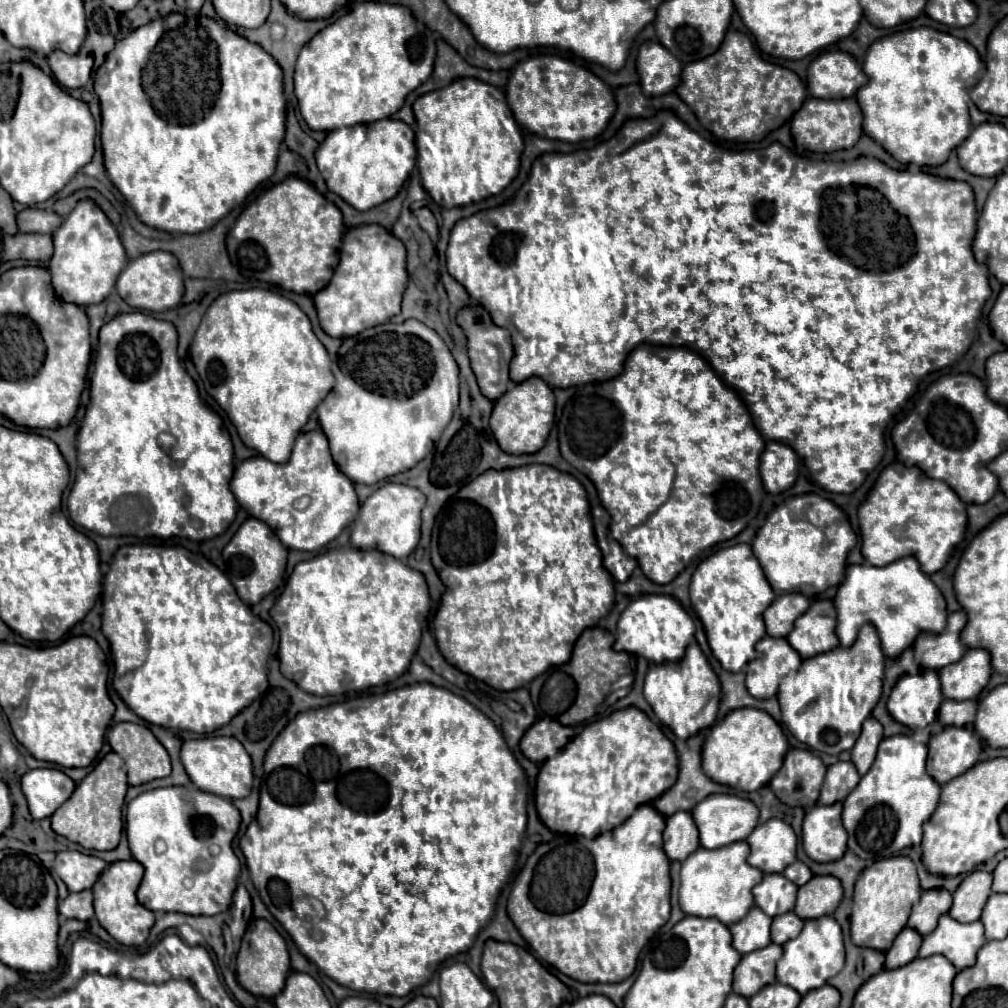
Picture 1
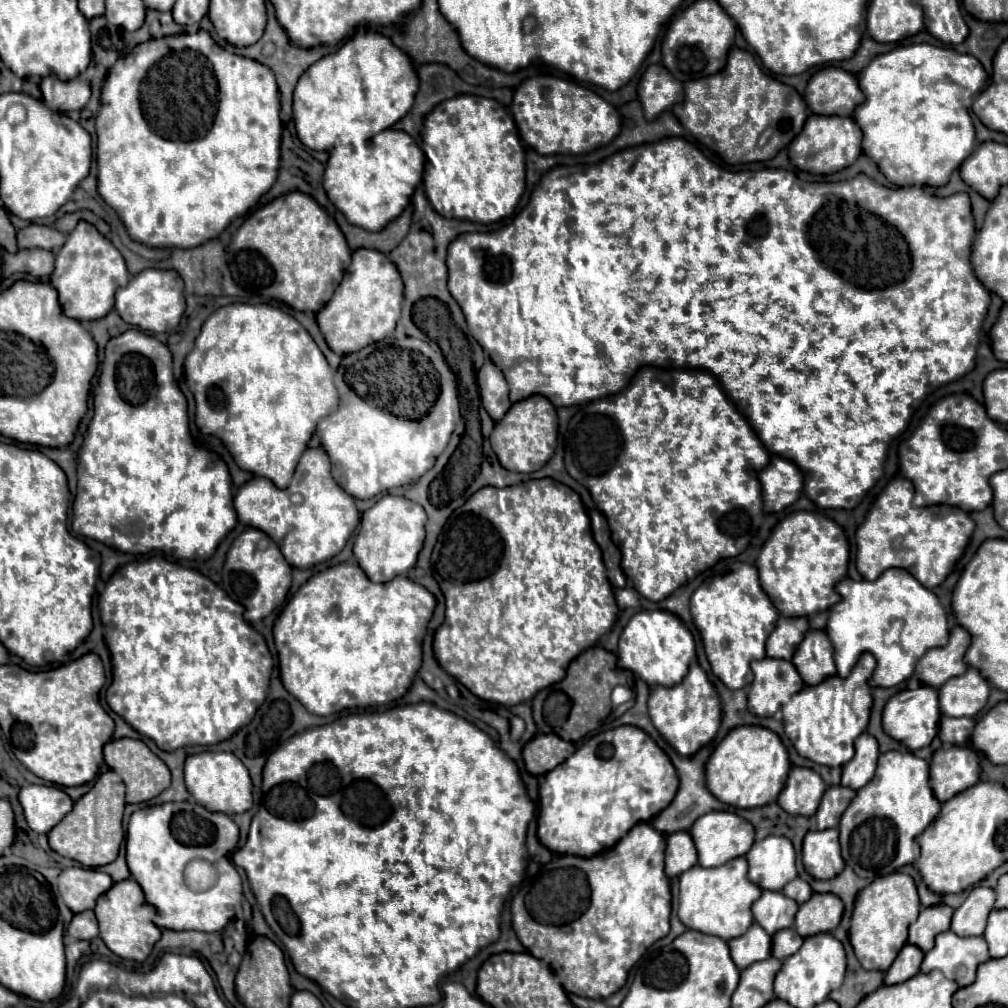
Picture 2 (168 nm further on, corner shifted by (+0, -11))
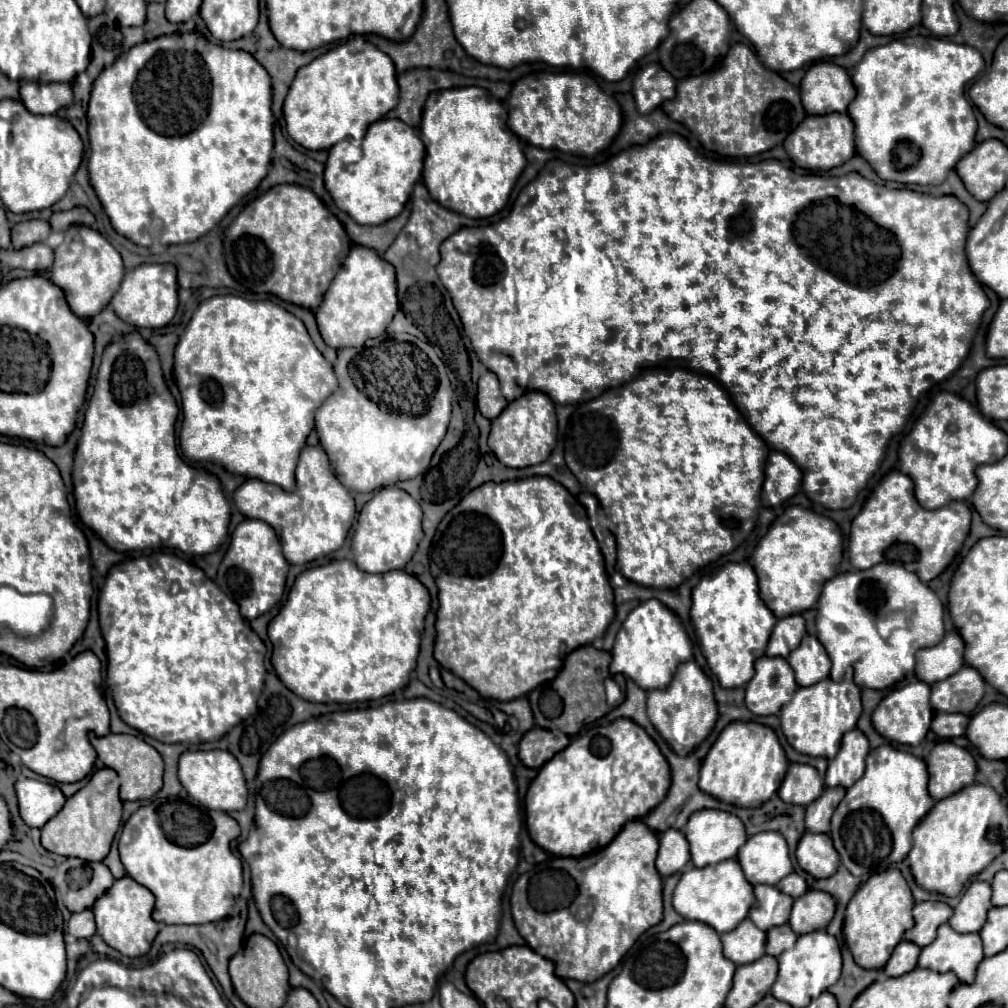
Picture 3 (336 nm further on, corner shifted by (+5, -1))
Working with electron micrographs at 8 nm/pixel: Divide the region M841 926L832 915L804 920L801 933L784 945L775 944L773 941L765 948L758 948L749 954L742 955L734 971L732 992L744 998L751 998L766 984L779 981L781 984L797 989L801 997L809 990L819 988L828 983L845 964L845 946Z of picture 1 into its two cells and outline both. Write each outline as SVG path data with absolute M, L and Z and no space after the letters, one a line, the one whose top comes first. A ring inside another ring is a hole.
M832 915L804 920L801 933L792 938L783 947L783 957L776 964L776 978L781 984L797 989L801 997L809 990L828 983L845 964L845 946L841 926Z
M773 941L765 948L758 948L742 955L734 971L732 992L744 998L751 998L766 984L777 981L776 964L783 957L782 945Z

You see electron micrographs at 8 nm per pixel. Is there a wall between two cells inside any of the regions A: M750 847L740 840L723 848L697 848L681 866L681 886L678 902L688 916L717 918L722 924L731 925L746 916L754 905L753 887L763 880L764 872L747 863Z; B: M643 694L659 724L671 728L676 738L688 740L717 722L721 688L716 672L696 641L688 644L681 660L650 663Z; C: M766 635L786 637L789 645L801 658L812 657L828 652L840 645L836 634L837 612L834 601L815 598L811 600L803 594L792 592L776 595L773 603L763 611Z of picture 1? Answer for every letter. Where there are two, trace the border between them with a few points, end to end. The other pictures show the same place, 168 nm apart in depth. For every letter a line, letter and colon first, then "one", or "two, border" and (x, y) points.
A: one
B: one
C: two, border (811, 600), (808, 607), (793, 622), (792, 628), (786, 637)

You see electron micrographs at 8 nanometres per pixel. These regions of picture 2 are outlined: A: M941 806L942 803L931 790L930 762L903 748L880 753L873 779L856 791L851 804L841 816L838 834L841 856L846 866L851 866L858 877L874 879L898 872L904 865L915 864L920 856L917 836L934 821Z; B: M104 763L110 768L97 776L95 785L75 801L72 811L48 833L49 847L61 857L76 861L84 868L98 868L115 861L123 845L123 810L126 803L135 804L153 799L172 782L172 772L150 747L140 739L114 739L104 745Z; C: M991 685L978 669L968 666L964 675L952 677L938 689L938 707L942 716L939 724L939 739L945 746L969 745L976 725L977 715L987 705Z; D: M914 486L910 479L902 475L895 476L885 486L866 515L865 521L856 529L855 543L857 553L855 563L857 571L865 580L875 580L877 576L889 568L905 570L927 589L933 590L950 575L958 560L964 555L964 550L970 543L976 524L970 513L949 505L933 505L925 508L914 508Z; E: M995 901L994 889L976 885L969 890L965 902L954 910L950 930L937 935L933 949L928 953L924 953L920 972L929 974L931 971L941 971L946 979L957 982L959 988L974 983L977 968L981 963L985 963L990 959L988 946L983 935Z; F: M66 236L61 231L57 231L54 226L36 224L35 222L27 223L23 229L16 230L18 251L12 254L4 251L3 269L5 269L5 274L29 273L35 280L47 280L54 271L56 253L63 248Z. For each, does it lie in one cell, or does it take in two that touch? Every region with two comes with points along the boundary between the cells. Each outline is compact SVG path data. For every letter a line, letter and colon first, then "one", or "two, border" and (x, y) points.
A: one
B: two, border (109, 769), (113, 770), (120, 777), (125, 788), (124, 800), (126, 802)
C: two, border (942, 716), (959, 717), (976, 718)
D: one
E: two, border (949, 930), (960, 936), (982, 936)
F: two, border (18, 250), (40, 247), (55, 253)

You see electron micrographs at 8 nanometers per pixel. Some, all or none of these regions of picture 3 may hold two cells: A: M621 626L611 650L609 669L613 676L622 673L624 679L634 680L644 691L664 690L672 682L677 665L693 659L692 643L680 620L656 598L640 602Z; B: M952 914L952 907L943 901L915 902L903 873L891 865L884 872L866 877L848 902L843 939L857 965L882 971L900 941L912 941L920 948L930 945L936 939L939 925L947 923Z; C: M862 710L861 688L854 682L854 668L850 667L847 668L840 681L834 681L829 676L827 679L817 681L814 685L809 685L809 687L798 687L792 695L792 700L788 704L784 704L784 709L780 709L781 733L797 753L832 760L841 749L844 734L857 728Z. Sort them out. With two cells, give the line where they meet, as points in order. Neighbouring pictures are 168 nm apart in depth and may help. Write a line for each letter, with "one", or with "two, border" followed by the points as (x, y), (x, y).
A: one
B: two, border (915, 902), (910, 912), (913, 924), (902, 935), (903, 938)
C: one

